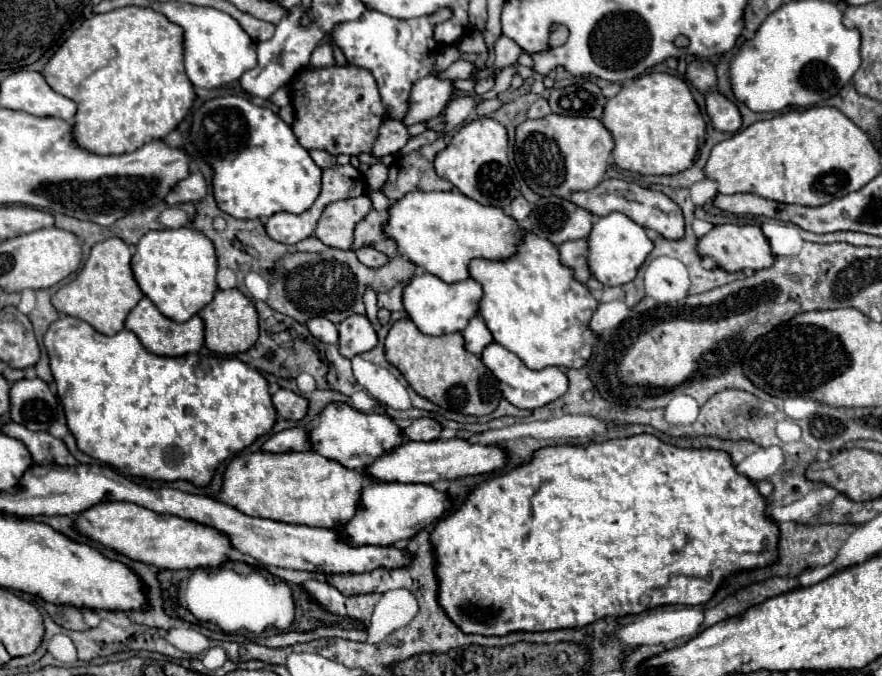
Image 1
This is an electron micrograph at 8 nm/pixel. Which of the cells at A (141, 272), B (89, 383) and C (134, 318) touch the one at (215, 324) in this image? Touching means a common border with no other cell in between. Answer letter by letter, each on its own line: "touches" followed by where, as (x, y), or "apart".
A: touches (210, 301)
B: touches (223, 355)
C: touches (203, 326)

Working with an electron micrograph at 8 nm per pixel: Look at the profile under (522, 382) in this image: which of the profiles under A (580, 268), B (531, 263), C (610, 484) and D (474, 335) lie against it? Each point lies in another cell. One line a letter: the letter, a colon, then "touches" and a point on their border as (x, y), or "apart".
A: apart
B: touches (523, 361)
C: apart
D: touches (486, 347)

